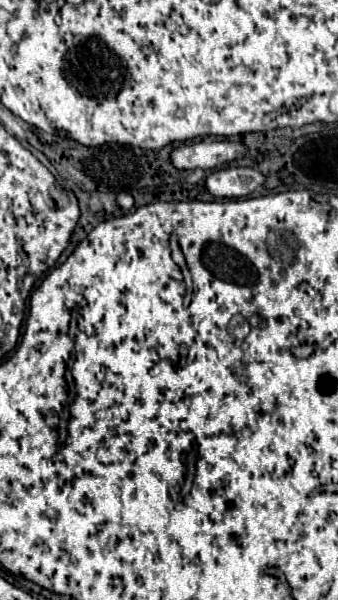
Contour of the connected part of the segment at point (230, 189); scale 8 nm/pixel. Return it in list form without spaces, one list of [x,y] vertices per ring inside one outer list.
[[[223,168],[207,176],[207,190],[219,198],[241,198],[249,196],[263,182],[263,174],[255,168]]]

